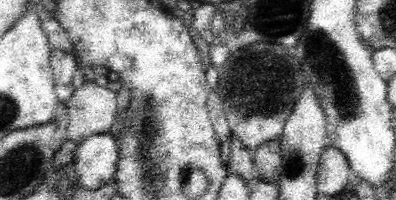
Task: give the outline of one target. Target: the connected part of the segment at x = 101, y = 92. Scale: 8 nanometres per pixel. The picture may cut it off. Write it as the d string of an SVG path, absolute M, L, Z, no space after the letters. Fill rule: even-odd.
M84 82L66 102L68 126L66 142L80 144L88 136L108 134L118 114L118 92Z

